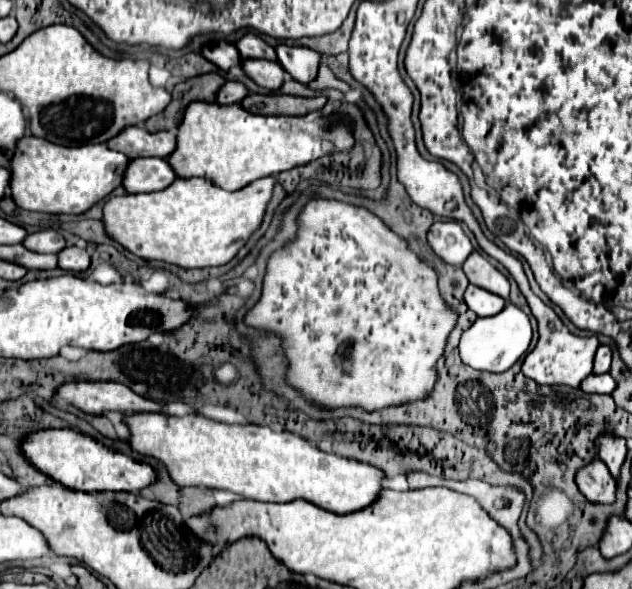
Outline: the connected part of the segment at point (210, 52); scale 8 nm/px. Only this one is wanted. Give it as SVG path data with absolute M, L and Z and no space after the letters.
M218 41L216 45L208 45L204 47L204 57L208 61L212 61L214 65L218 65L222 71L230 71L232 67L242 63L242 57L238 53L238 49L226 41Z

